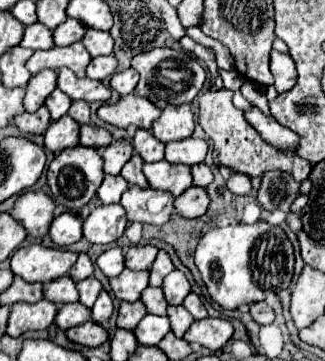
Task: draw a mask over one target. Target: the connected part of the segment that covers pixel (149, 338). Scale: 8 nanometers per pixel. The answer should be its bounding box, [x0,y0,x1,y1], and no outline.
[135,315,169,345]

